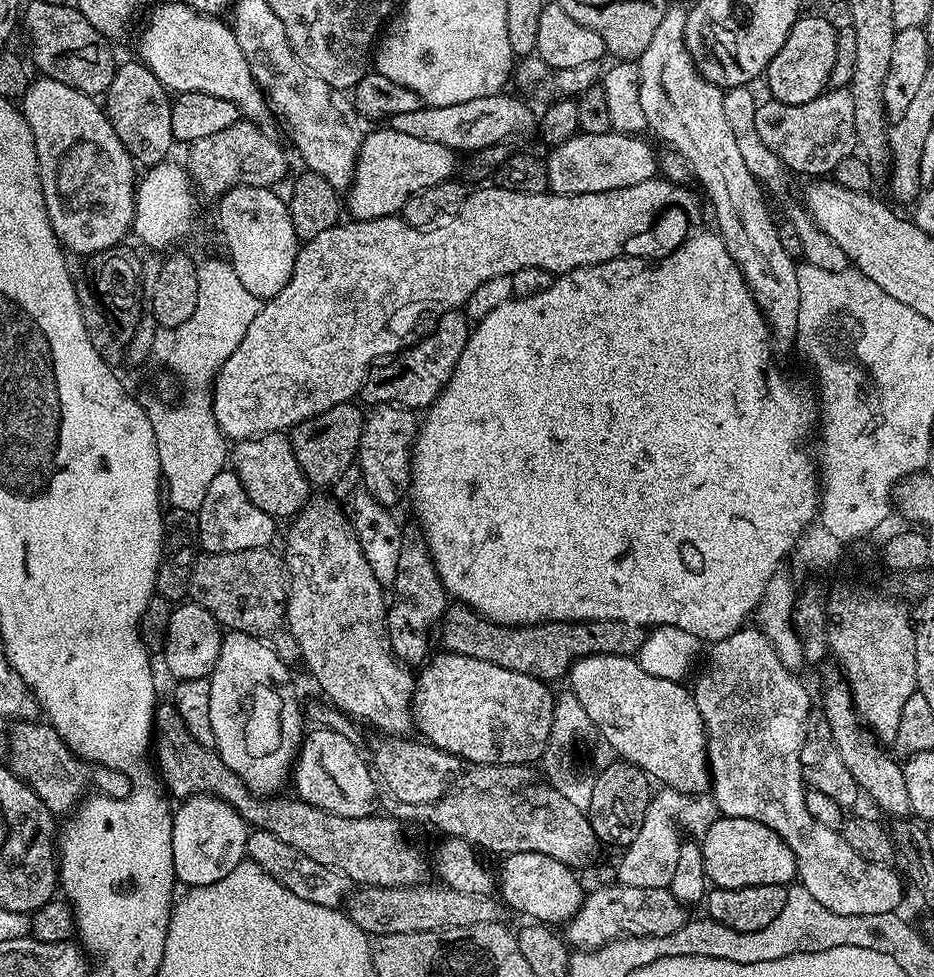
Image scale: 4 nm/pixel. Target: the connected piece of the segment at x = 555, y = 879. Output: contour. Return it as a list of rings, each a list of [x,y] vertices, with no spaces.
[[[510,852],[503,860],[504,865],[498,868],[498,896],[511,911],[513,908],[516,912],[525,912],[532,922],[564,926],[582,906],[586,888],[580,885],[576,877],[579,875],[568,865],[533,852]]]

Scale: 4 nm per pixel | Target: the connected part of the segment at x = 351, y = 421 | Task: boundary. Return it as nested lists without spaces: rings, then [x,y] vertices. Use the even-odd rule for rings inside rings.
[[[349,402],[339,404],[330,410],[326,410],[322,414],[318,414],[309,420],[303,420],[291,429],[290,439],[292,449],[294,450],[294,458],[298,458],[298,466],[304,472],[304,477],[308,479],[309,485],[316,484],[332,484],[335,480],[340,480],[348,472],[348,467],[353,467],[354,461],[357,459],[360,450],[360,439],[364,433],[364,417],[363,411],[359,412],[355,408],[355,403]]]

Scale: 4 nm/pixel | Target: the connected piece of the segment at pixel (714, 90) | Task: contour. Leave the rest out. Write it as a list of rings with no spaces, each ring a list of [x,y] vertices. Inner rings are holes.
[[[669,6],[666,14],[662,18],[662,23],[658,25],[658,30],[654,30],[654,38],[650,38],[650,46],[646,46],[646,50],[638,58],[638,67],[640,72],[640,92],[642,111],[645,114],[645,122],[647,124],[647,131],[653,132],[660,140],[665,140],[663,143],[667,147],[672,148],[678,154],[682,154],[682,158],[686,158],[686,162],[692,168],[692,175],[702,187],[708,191],[708,196],[712,199],[712,204],[716,207],[716,224],[718,235],[722,238],[722,242],[726,246],[726,250],[730,250],[730,258],[734,258],[734,262],[738,266],[738,270],[742,270],[742,278],[747,282],[750,294],[754,298],[754,302],[760,308],[760,312],[764,316],[764,321],[768,323],[768,331],[772,341],[773,349],[777,353],[788,352],[794,348],[796,344],[796,335],[798,334],[798,306],[800,305],[800,295],[798,294],[798,274],[796,273],[798,264],[797,261],[790,254],[786,254],[786,249],[783,248],[782,242],[778,239],[778,230],[776,229],[777,221],[772,220],[772,212],[768,209],[768,204],[764,201],[766,197],[765,189],[762,187],[760,181],[754,178],[754,174],[750,174],[750,170],[746,170],[746,162],[742,158],[741,152],[738,151],[738,141],[734,139],[734,133],[730,130],[730,122],[726,119],[726,109],[723,108],[725,89],[719,88],[717,84],[711,84],[706,78],[702,78],[702,74],[696,68],[696,63],[690,58],[688,47],[684,41],[684,27],[686,26],[687,11],[682,7]]]

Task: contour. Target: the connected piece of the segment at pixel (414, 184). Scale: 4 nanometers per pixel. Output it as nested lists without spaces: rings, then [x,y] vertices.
[[[390,126],[380,127],[384,128],[365,135],[362,150],[358,152],[352,185],[346,194],[346,212],[353,220],[377,220],[397,215],[414,194],[453,179],[455,173],[452,171],[458,156],[446,146],[425,142],[411,134],[398,134]]]

